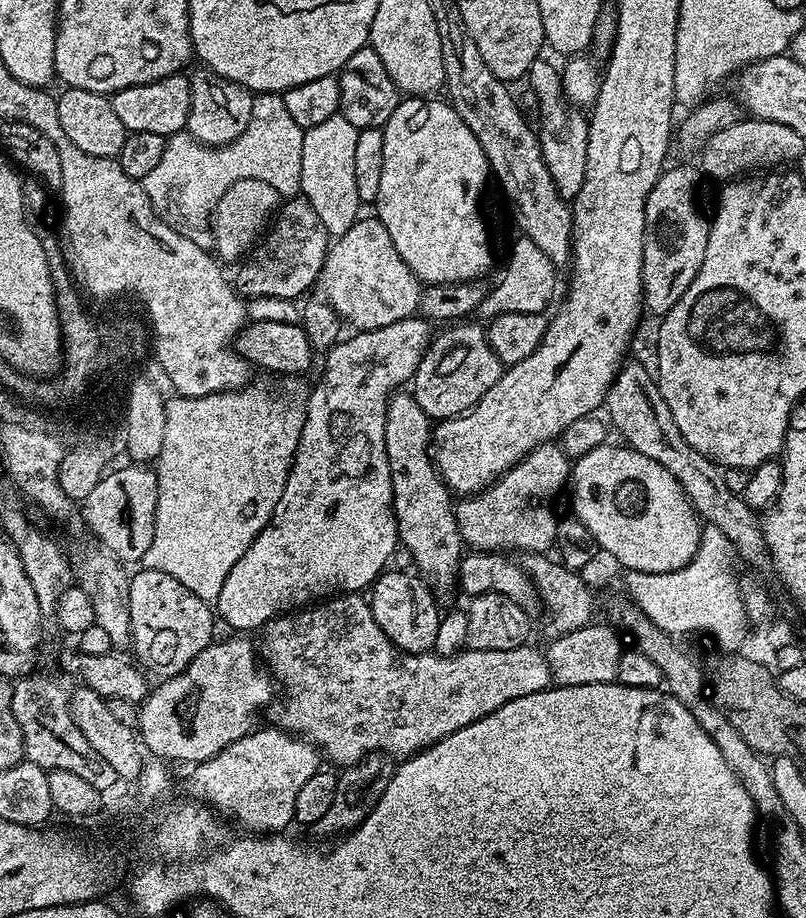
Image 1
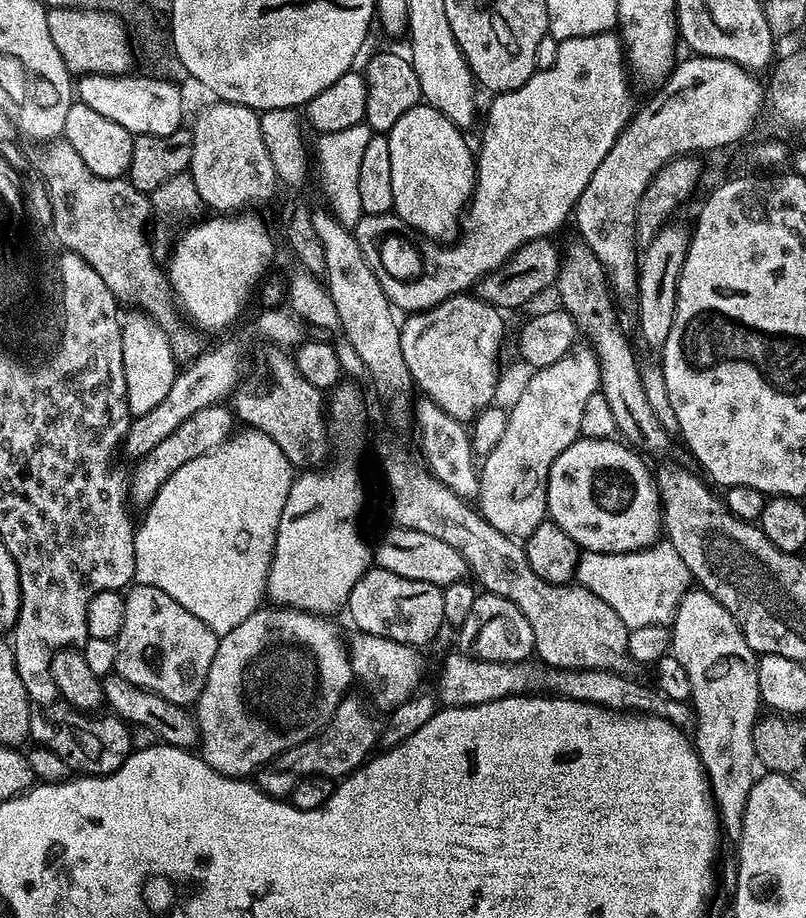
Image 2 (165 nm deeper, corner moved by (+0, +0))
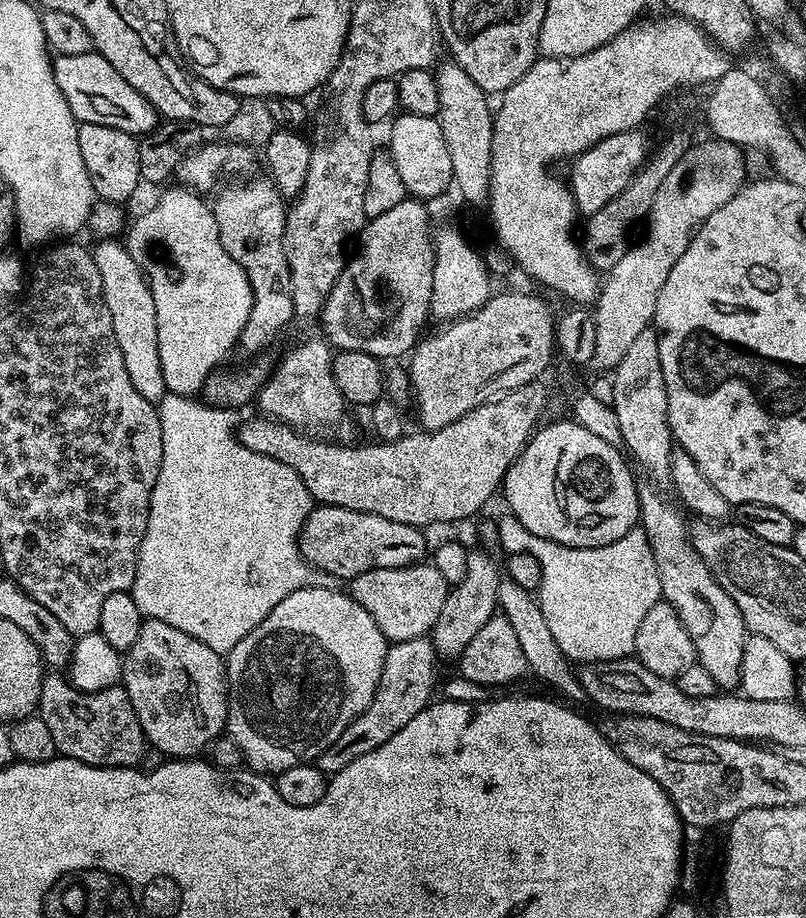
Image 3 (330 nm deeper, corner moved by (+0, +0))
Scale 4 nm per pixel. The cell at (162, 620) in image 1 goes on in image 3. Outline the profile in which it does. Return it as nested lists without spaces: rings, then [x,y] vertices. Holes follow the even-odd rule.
[[[145,619],[142,630],[138,630],[138,642],[123,657],[122,687],[138,714],[138,722],[144,731],[145,741],[152,744],[168,758],[196,758],[216,739],[225,735],[228,722],[228,677],[226,660],[210,646],[174,630],[166,622]]]

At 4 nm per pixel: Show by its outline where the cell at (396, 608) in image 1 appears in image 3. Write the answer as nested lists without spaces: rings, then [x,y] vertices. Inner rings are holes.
[[[421,562],[405,568],[366,570],[350,581],[350,595],[378,622],[378,630],[390,642],[428,636],[442,614],[450,586],[438,574],[435,563]]]

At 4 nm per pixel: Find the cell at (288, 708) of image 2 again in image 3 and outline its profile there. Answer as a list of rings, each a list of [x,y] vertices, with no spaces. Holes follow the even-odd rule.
[[[332,586],[303,588],[294,590],[294,594],[286,594],[286,598],[282,598],[282,602],[278,602],[278,606],[274,606],[274,610],[270,610],[270,614],[266,614],[262,623],[254,626],[254,630],[250,630],[250,634],[246,634],[246,638],[242,638],[242,642],[238,642],[238,646],[234,646],[234,650],[230,650],[226,654],[226,675],[228,677],[226,732],[238,746],[241,757],[251,771],[261,774],[279,774],[290,770],[290,766],[315,761],[334,742],[338,742],[342,730],[346,730],[346,726],[350,726],[352,720],[362,715],[374,698],[376,687],[382,678],[382,666],[386,662],[390,641],[384,637],[382,630],[378,630],[378,622],[374,622],[374,618],[370,618],[370,614],[366,614],[366,610],[362,610],[362,606],[358,606],[358,602],[353,596],[347,591],[335,592],[334,588]]]

